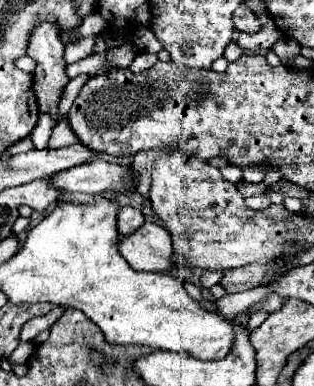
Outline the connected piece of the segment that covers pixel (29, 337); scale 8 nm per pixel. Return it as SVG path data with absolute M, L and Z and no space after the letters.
M55 307L51 309L47 315L41 315L41 317L33 317L31 321L25 323L25 329L21 329L21 343L23 341L33 341L41 331L45 329L51 329L51 325L57 321L57 317L61 317L65 313L63 307Z

